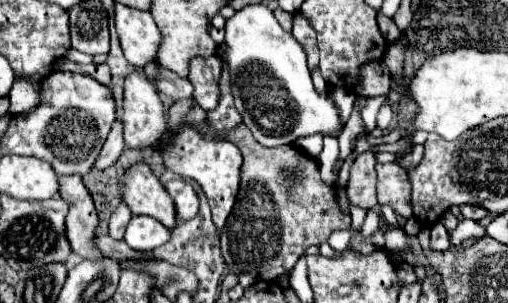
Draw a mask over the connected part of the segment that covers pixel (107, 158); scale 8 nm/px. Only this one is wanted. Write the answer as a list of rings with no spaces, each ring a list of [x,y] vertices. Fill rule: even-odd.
[[[114,121],[112,131],[110,131],[110,135],[108,135],[108,139],[106,139],[106,143],[104,143],[104,147],[102,147],[102,151],[100,151],[100,155],[96,157],[94,169],[102,171],[102,169],[106,169],[106,167],[112,167],[112,165],[118,161],[118,157],[120,157],[120,153],[122,153],[122,149],[124,149],[122,129],[124,129],[124,127],[122,127],[122,121]]]

